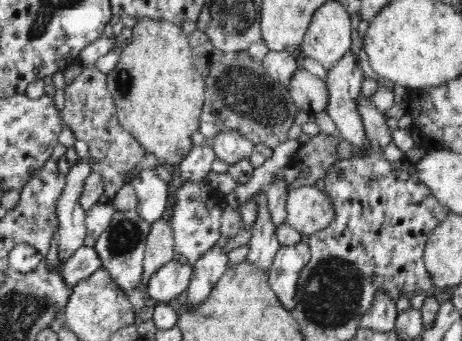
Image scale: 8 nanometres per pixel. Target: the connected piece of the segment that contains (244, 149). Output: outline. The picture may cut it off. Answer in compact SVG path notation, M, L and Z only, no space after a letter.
M221 130L211 141L216 158L229 165L241 158L250 158L255 144L238 130Z

